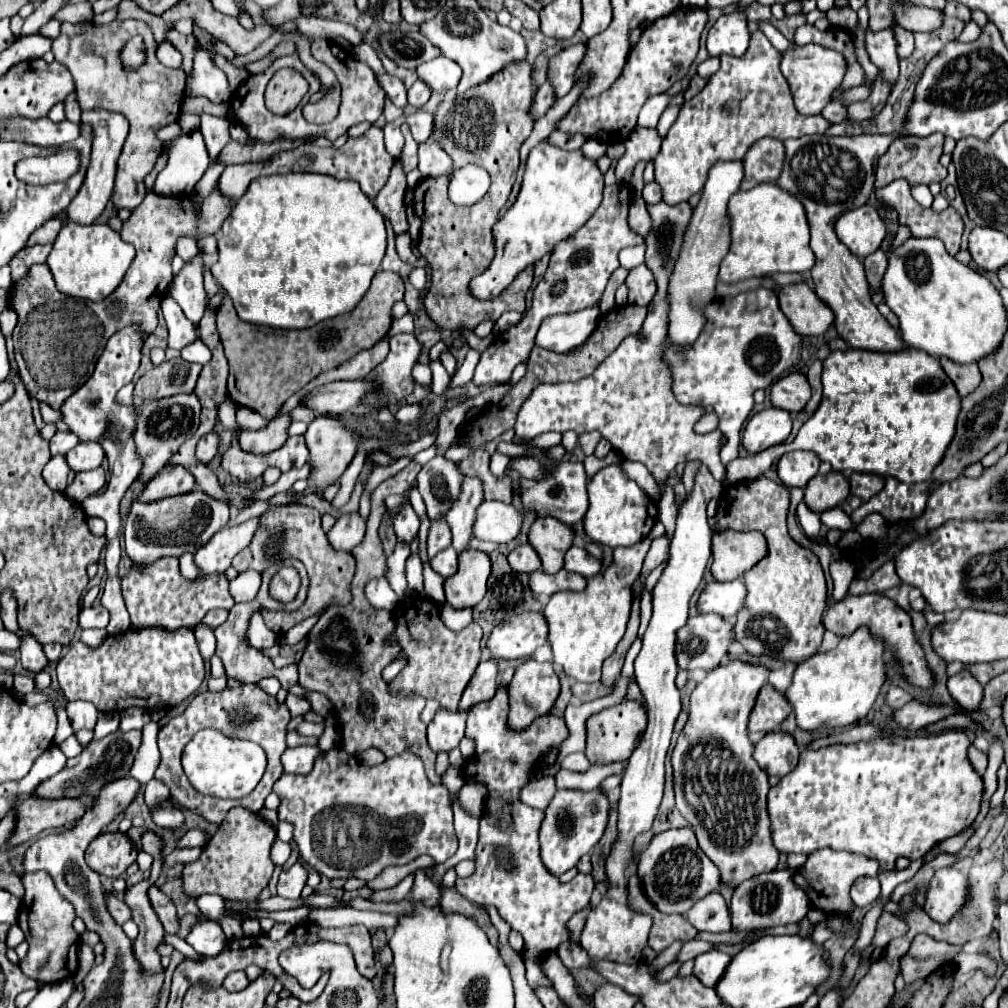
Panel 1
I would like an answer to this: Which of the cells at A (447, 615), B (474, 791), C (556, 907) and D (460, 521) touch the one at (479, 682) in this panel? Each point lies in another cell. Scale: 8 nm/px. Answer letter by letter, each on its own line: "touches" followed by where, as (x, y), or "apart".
A: apart
B: apart
C: touches (487, 699)
D: apart

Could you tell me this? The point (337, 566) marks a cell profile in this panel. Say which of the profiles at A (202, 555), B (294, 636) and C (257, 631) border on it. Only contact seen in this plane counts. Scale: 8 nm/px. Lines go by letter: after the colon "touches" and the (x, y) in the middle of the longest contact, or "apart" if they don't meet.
A: touches (250, 542)
B: touches (301, 621)
C: touches (268, 627)

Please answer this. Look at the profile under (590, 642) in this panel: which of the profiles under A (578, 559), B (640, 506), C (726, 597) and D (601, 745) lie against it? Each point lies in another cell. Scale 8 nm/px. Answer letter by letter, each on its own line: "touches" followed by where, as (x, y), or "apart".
A: touches (594, 575)
B: touches (631, 545)
C: apart
D: apart

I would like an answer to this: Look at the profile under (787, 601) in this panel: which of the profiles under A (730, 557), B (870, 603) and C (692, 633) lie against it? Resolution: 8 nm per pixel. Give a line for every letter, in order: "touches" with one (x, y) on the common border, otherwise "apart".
A: touches (749, 530)
B: touches (822, 618)
C: touches (733, 631)

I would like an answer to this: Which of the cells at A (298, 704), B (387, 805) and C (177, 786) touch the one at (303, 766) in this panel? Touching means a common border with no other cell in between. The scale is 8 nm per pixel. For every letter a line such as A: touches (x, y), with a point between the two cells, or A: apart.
A: apart
B: touches (305, 773)
C: touches (281, 761)

